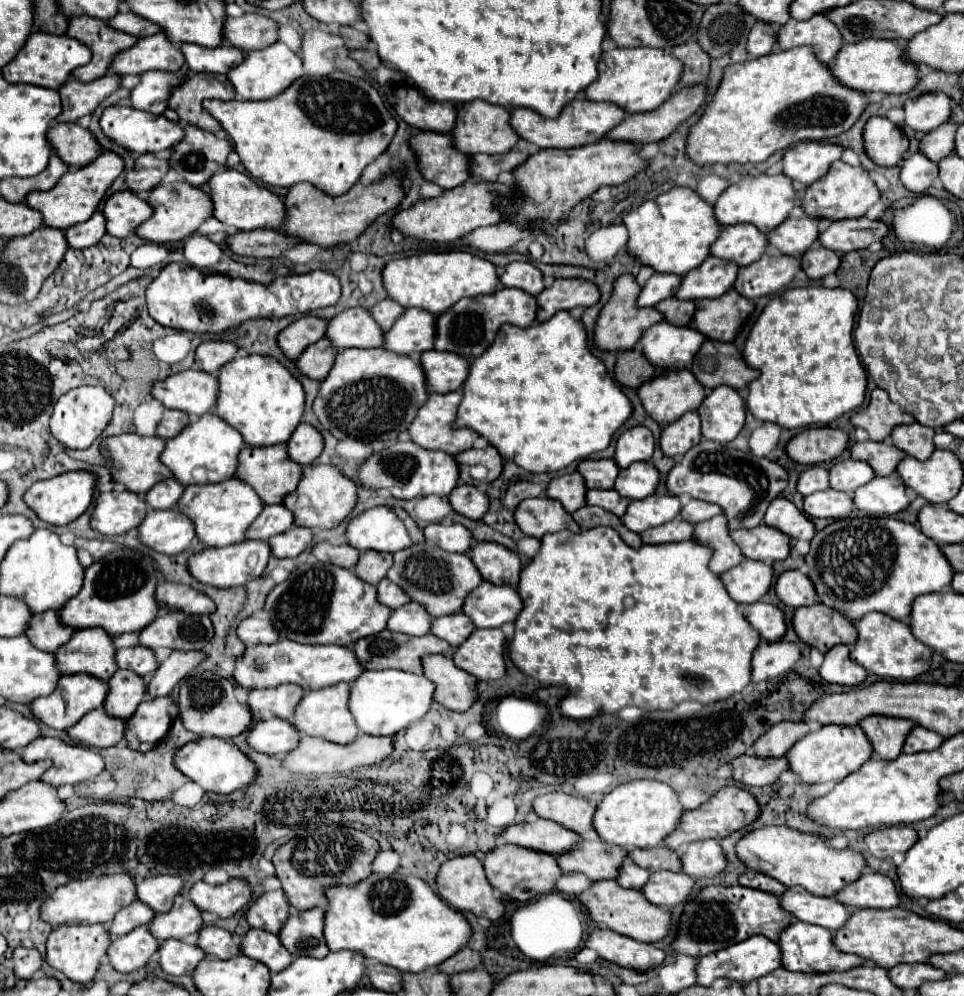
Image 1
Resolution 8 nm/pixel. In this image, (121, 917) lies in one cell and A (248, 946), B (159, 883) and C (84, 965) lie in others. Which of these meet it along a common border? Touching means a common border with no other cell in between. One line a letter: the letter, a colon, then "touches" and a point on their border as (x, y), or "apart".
A: apart
B: touches (147, 905)
C: touches (108, 932)

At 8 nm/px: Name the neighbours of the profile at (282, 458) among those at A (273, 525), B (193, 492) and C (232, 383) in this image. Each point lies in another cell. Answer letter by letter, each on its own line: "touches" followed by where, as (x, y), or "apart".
A: touches (273, 503)
B: touches (252, 487)
C: touches (265, 446)

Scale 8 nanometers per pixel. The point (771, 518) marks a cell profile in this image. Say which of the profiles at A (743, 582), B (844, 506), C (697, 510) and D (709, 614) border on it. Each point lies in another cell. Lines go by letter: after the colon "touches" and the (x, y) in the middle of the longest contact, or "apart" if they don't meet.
A: apart
B: touches (806, 514)
C: apart
D: apart

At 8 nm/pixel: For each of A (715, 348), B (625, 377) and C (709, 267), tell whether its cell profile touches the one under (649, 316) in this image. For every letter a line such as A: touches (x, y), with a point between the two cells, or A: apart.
A: apart
B: touches (627, 349)
C: apart

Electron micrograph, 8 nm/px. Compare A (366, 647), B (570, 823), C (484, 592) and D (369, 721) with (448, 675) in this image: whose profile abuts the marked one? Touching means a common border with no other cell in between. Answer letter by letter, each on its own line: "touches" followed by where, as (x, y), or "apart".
A: touches (430, 654)
B: apart
C: apart
D: touches (433, 682)

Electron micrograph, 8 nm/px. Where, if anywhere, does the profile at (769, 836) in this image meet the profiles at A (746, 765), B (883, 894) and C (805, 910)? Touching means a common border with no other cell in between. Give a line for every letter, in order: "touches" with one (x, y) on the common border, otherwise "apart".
A: apart
B: touches (849, 883)
C: touches (809, 891)

